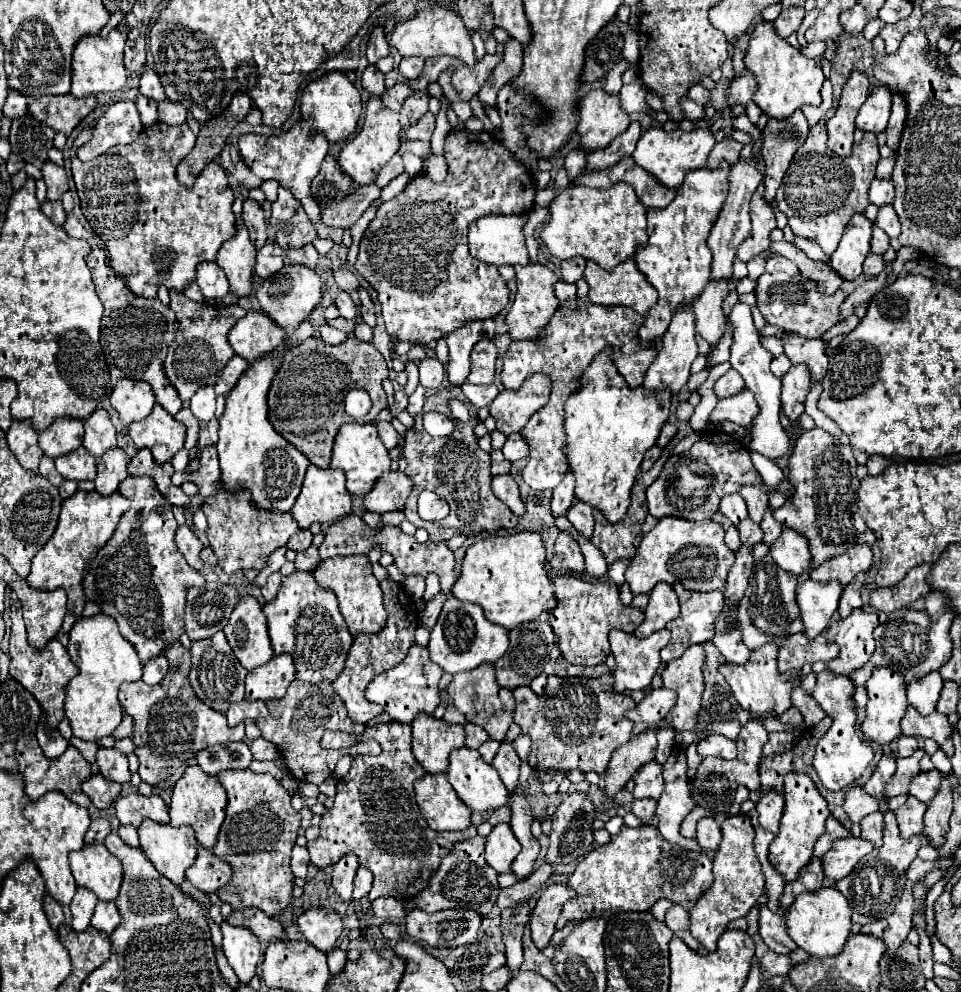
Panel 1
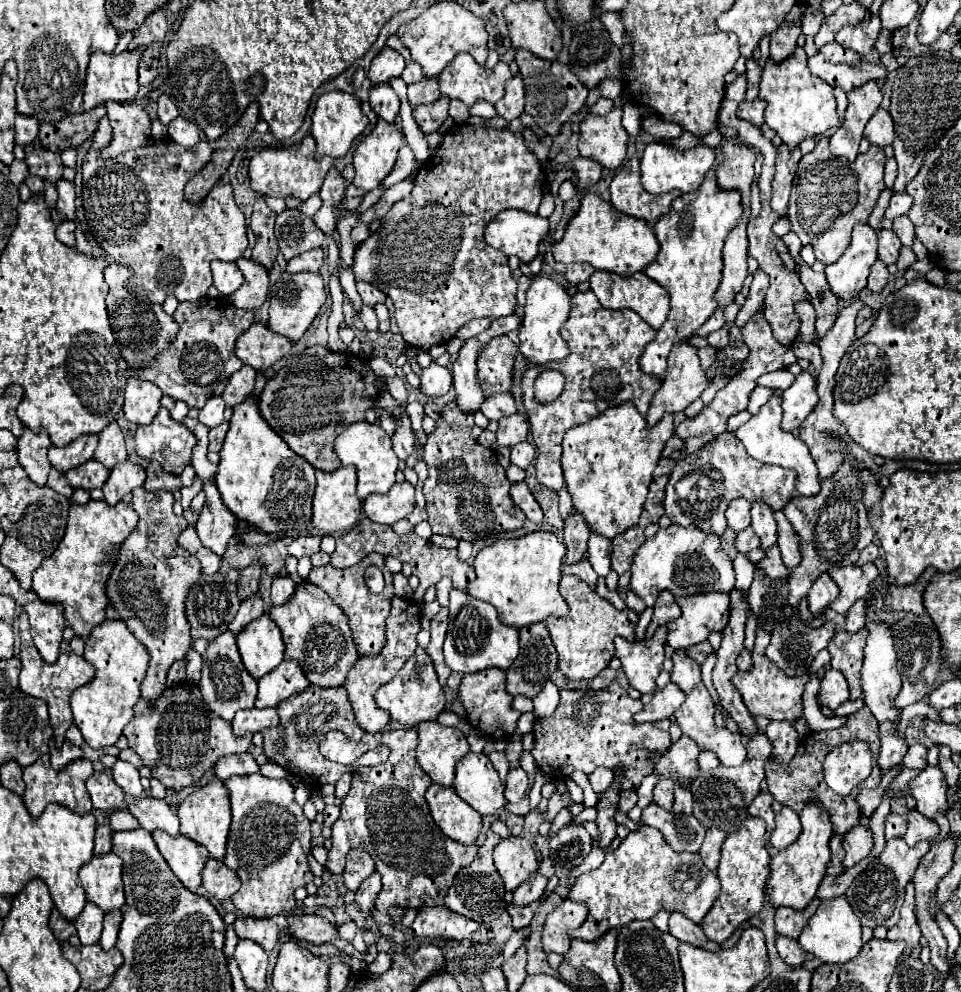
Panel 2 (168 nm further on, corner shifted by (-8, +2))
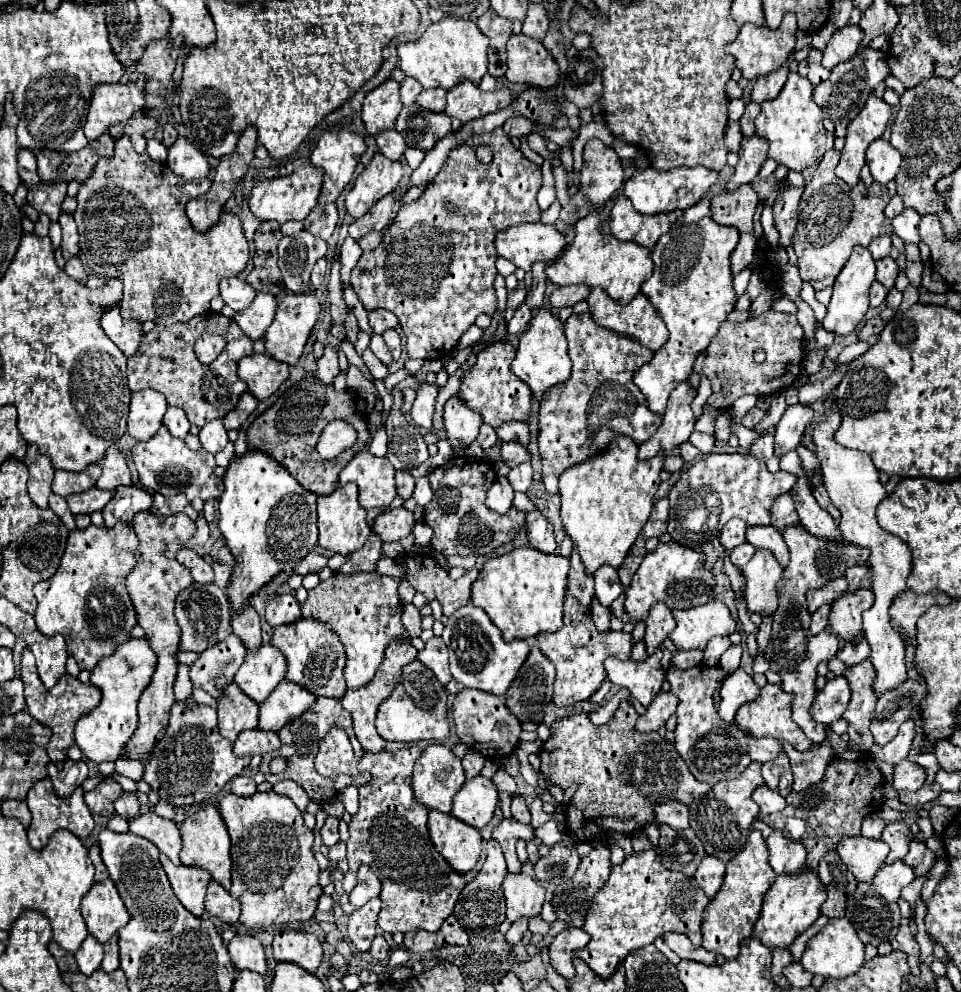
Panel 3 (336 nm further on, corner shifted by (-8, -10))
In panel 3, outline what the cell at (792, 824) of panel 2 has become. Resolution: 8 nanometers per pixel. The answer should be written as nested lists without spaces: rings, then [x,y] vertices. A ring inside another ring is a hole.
[[[772,831],[766,843],[770,851],[770,865],[776,875],[800,873],[806,867],[806,849],[800,841],[790,839],[782,831]]]

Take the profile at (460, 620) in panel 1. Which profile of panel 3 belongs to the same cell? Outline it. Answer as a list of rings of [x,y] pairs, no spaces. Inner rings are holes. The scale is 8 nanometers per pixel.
[[[472,603],[460,607],[454,615],[448,617],[442,639],[450,653],[452,677],[458,683],[462,683],[464,687],[482,689],[482,691],[488,691],[494,695],[504,695],[508,691],[510,683],[514,681],[514,677],[518,673],[516,667],[522,667],[522,663],[530,651],[530,645],[524,639],[504,641],[500,629],[490,621],[490,617]]]

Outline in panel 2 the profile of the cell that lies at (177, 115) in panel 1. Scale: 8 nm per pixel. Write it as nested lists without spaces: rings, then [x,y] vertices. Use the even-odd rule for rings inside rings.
[[[176,117],[168,127],[168,137],[172,141],[176,141],[178,145],[190,149],[200,141],[200,131],[192,121],[188,121],[184,117]]]

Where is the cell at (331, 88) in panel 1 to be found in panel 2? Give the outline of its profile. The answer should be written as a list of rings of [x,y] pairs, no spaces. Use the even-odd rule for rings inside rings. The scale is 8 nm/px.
[[[330,91],[318,97],[316,109],[312,115],[312,137],[316,139],[318,147],[318,157],[330,155],[334,159],[340,159],[348,153],[352,147],[354,139],[358,139],[368,125],[368,117],[364,117],[360,109],[360,101],[352,93],[342,93],[342,91]]]

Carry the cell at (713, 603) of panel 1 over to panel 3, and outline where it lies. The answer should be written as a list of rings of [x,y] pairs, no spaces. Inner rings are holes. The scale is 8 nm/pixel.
[[[712,599],[704,607],[672,611],[672,615],[676,619],[676,629],[670,633],[670,641],[680,651],[704,651],[712,637],[732,635],[736,631],[736,621],[732,619],[730,609],[718,599]]]

